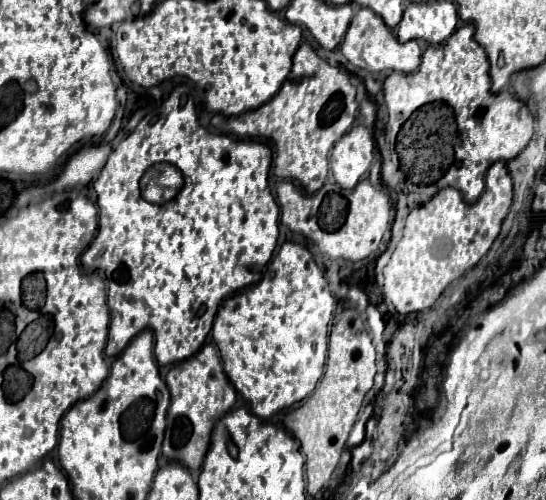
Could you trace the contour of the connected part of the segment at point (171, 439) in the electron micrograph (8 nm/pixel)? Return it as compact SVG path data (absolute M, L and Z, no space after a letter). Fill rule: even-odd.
M206 343L190 359L176 363L166 375L166 385L170 389L170 407L162 455L168 461L176 461L182 467L190 467L190 471L196 471L202 467L202 459L206 457L204 453L210 447L214 423L234 407L236 391L226 379L222 359L212 343Z

